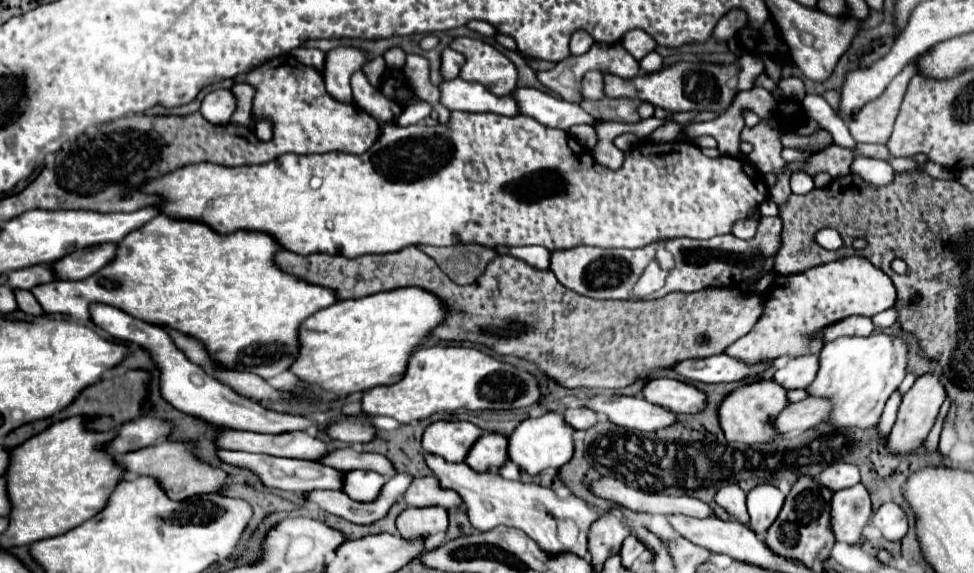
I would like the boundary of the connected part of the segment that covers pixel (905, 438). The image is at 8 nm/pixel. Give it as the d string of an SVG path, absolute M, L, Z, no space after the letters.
M935 373L921 375L915 381L915 385L903 395L903 403L899 407L897 421L895 421L895 425L891 429L891 435L889 435L889 449L893 449L893 453L915 451L925 441L925 437L929 435L929 431L931 431L931 427L935 423L935 417L939 413L939 407L945 401L945 397L947 397L947 391L939 383L939 377Z

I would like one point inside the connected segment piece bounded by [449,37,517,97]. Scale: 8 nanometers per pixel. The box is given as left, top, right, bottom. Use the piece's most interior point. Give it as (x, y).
(486, 65)

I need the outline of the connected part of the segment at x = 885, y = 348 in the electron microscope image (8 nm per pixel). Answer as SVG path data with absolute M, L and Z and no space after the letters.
M873 331L869 337L839 337L823 345L817 379L807 391L833 401L829 421L835 427L873 427L881 417L885 401L907 373L907 349L901 337L881 331Z

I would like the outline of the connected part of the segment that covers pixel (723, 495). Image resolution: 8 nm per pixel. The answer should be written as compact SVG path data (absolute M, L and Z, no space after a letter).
M737 483L721 487L715 495L715 503L725 507L733 517L739 517L743 523L749 521L747 505L745 505L745 491Z

